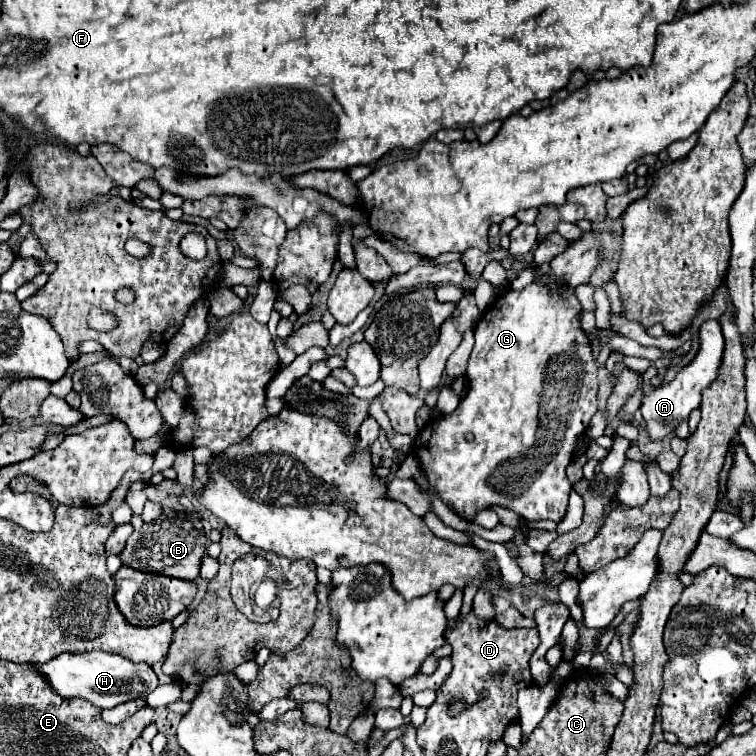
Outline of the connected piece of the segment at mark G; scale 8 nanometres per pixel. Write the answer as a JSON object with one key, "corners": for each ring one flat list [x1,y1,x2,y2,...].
{"corners":[[530,283,526,285,522,291,514,291,514,289,506,289,500,293,500,297,496,299,496,303,486,311,486,315,482,313,482,319,478,321,474,333,476,333,476,345,474,351,470,355,468,361,468,371,466,371,466,379,468,379,468,393,464,395,464,399,460,401,458,409,452,415,444,415,442,419,438,419,436,423,430,423,422,429,422,433,416,437,416,447,414,447,414,455,418,455,420,465,424,467,430,483,436,487,436,491,442,495,442,499,446,503,452,503,454,509,460,513,460,517,472,521,472,517,482,511,482,509,490,509,492,505,500,505,506,507,514,513,518,513,524,521,540,521,540,519,552,519,552,521,562,521,566,515,566,507,568,507,568,495,572,491,572,483,566,477,566,467,572,461,572,455,576,451,576,443,578,439,586,433,588,423,592,419,592,415,598,411,596,405,596,393,598,393,598,367,594,363,592,357,592,347,590,341,586,337,586,333,580,327,580,301,574,295,574,289,568,289,566,285,560,287,562,291,550,291,544,283]]}

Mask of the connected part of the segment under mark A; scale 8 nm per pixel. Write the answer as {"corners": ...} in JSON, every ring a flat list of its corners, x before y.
{"corners":[[706,321,700,327,700,351,698,351,698,355,694,357,694,361,690,365,680,369,680,373,676,375,674,381,666,383,662,387,652,387,650,380,657,375,657,370,650,367,642,374,642,407,640,407,640,413,642,413,650,441,662,441,668,435,674,435,674,431,680,427,680,423,688,421,690,413,700,407,702,389,708,387,718,375,718,367,722,363,722,349,724,349,724,335,722,335,720,323,718,321]]}

